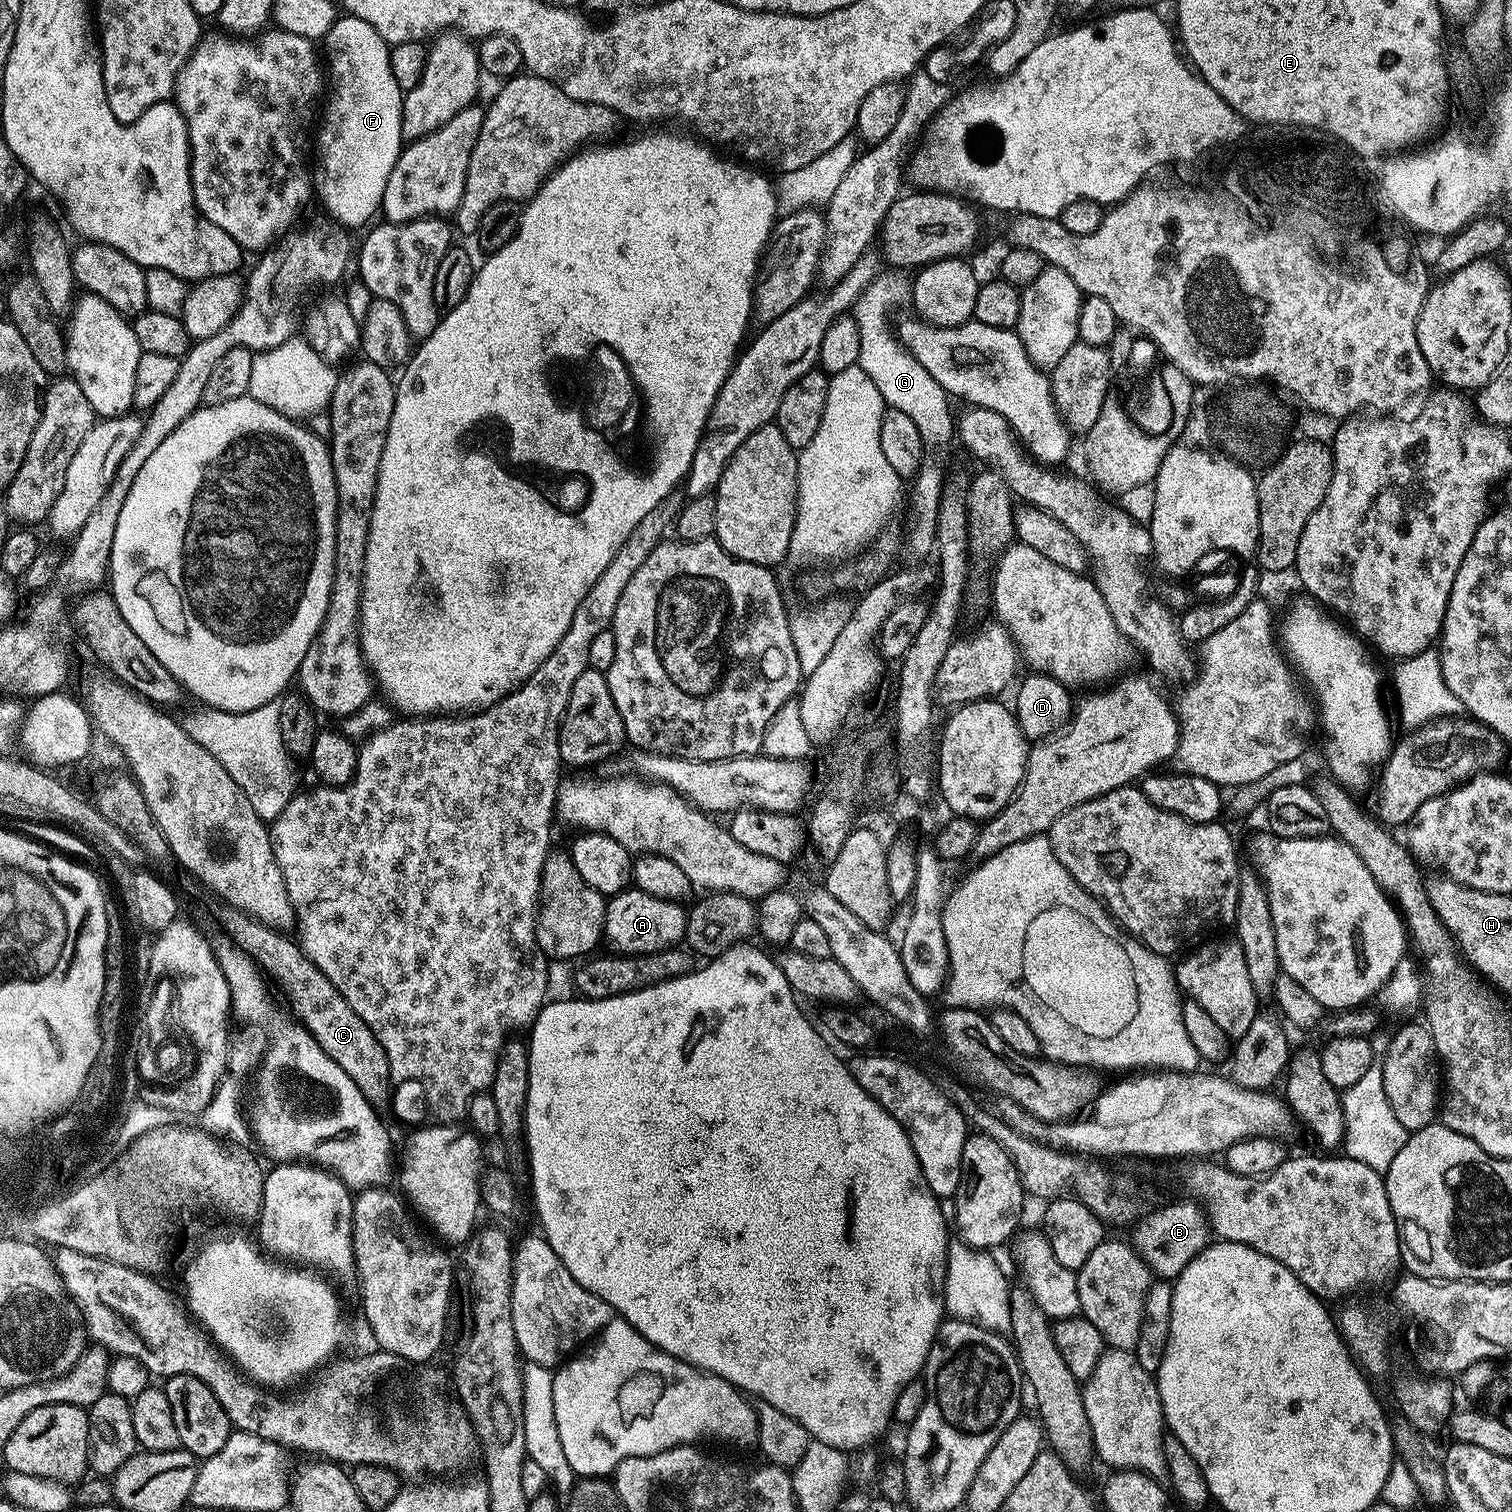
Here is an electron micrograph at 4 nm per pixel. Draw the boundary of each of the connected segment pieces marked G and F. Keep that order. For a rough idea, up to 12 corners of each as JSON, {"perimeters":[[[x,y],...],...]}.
{"perimeters":[[[884,270],[854,305],[860,368],[885,405],[918,426],[925,449],[954,440],[950,397],[892,333],[910,300]],[[347,14],[314,190],[346,226],[383,205],[404,146],[390,46]]]}

